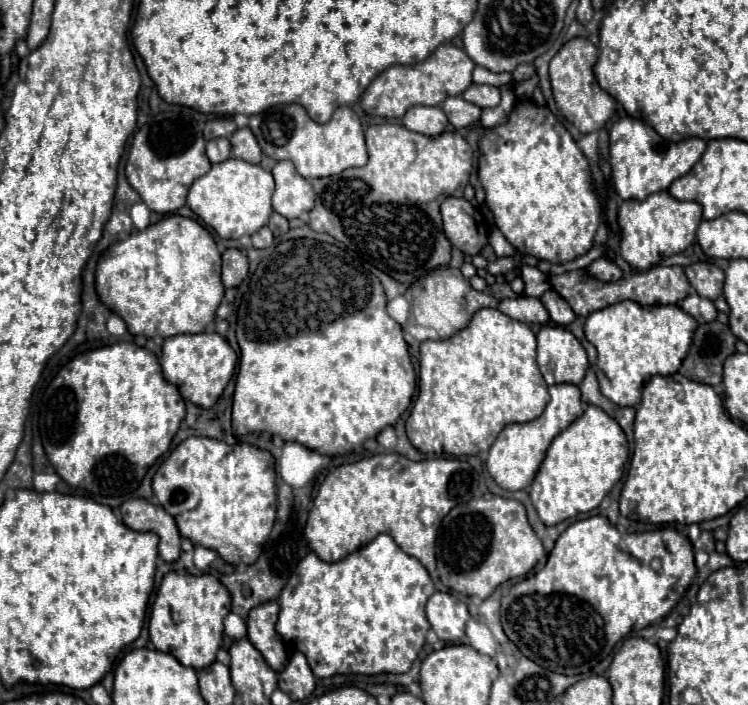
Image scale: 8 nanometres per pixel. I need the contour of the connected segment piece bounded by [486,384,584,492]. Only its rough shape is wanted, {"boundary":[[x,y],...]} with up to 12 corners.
{"boundary":[[550,386],[542,416],[508,424],[486,468],[510,492],[530,486],[552,440],[582,408],[578,386]]}

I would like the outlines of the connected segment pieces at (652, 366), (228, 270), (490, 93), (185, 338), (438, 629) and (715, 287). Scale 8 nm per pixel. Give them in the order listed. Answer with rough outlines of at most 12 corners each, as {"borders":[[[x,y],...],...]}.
{"borders":[[[624,300],[588,316],[600,392],[636,406],[676,374],[698,322]],[[228,248],[222,254],[222,284],[236,288],[248,276],[248,258]],[[472,84],[464,100],[480,108],[500,104],[500,90],[496,86]],[[216,332],[172,336],[164,378],[212,408],[236,368]],[[436,592],[426,616],[440,640],[458,642],[470,612],[464,602]],[[716,264],[686,266],[692,288],[708,298],[722,296],[724,270]]]}

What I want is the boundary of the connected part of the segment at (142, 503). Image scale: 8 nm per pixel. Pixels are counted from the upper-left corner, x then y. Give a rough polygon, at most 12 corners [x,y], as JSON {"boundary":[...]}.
{"boundary":[[148,500],[120,506],[122,520],[136,532],[160,536],[164,562],[180,558],[174,518]]}

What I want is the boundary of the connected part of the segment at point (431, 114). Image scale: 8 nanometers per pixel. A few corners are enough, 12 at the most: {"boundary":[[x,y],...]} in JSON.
{"boundary":[[412,106],[402,124],[424,136],[448,128],[440,106]]}

